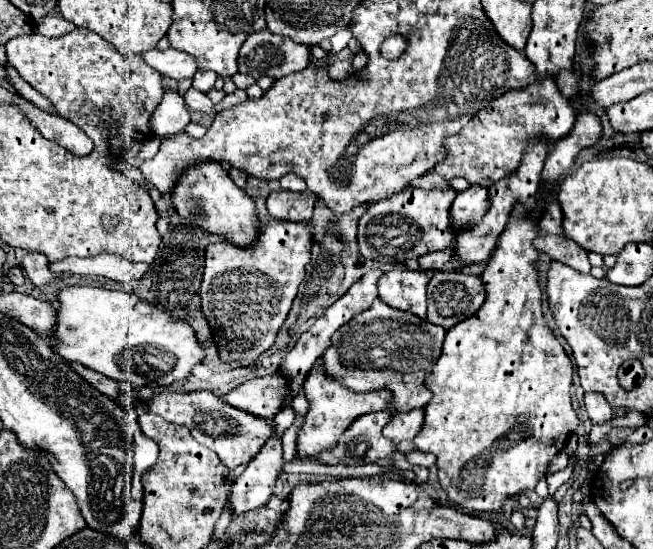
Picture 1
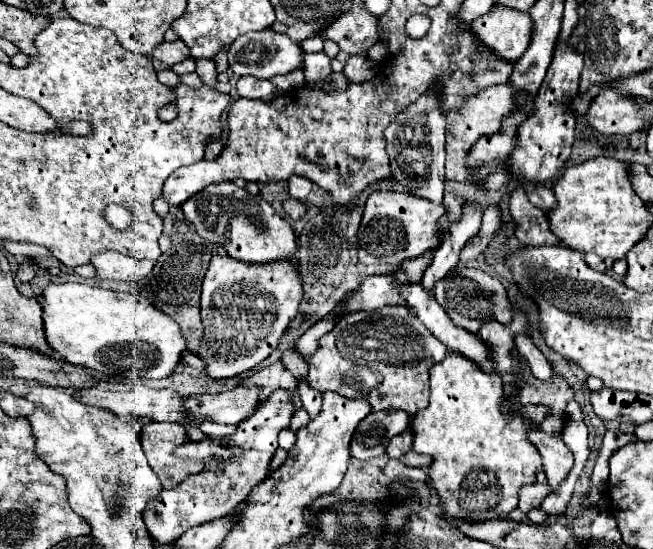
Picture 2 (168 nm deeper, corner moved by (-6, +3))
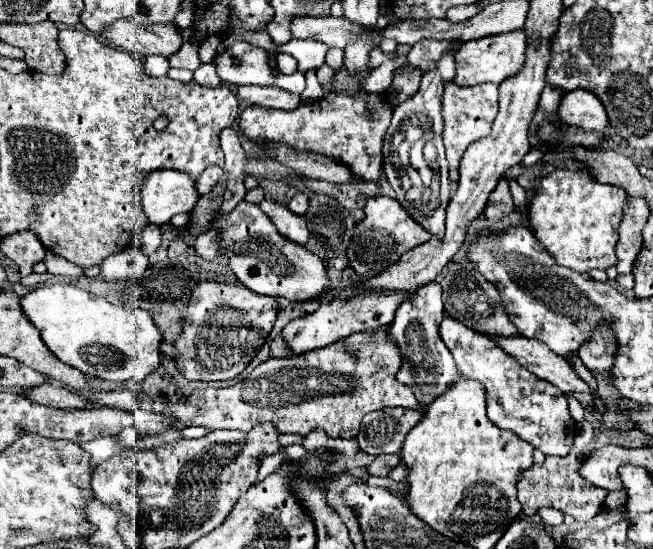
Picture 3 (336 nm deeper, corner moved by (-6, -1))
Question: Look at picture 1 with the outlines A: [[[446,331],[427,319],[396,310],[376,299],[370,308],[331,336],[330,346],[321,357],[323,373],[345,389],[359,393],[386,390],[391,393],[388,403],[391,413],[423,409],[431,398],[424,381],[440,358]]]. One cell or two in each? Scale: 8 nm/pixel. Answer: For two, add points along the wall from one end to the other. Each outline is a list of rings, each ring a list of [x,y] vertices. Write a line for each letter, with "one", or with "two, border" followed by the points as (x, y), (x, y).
A: one

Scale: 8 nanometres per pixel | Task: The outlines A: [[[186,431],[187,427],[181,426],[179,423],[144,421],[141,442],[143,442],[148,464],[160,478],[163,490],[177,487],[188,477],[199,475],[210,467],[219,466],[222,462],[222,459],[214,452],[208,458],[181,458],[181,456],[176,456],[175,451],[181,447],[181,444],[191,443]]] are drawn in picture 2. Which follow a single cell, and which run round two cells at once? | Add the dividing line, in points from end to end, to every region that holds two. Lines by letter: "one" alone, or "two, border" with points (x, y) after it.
A: one

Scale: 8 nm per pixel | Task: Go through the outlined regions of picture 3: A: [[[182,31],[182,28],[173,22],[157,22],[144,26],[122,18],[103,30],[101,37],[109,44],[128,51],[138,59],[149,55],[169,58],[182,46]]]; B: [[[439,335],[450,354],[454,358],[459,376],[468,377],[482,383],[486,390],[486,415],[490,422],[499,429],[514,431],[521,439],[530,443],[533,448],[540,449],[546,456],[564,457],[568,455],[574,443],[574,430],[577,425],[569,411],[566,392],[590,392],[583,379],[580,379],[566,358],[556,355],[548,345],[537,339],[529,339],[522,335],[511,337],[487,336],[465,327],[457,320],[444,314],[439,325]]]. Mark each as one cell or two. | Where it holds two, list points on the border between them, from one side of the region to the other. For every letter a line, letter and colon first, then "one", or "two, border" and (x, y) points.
A: one
B: two, border (491, 336), (494, 342), (537, 378), (542, 378), (555, 384), (564, 393)

